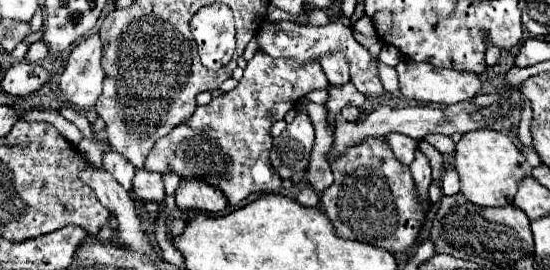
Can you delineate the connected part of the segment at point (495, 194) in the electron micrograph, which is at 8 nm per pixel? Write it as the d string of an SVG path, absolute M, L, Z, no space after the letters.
M474 130L466 132L456 144L454 170L460 178L460 192L464 198L476 206L506 206L512 204L518 182L526 176L532 176L532 166L526 162L518 146L498 130Z

